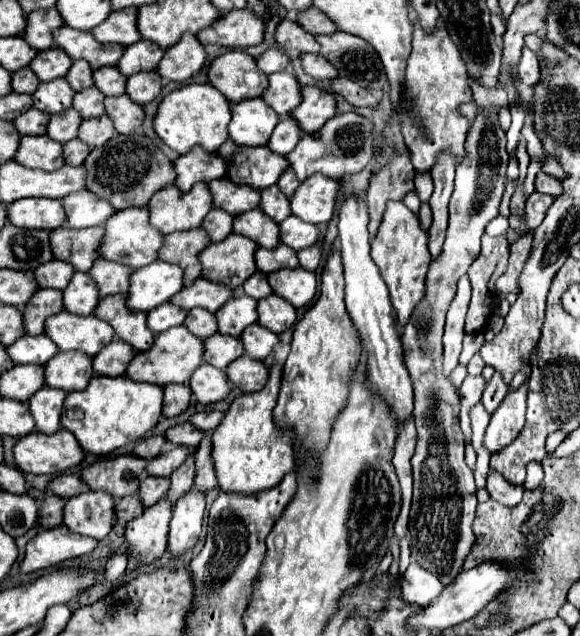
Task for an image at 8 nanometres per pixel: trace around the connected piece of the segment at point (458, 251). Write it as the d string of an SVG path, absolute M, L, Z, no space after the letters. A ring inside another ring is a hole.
M470 79L472 101L478 105L478 115L466 135L466 155L456 167L454 193L450 197L450 217L442 255L430 263L426 275L426 297L416 305L408 325L404 327L406 367L414 383L414 417L418 441L412 471L414 499L410 511L410 551L412 561L440 575L442 583L454 583L454 575L462 571L464 559L474 545L472 521L476 513L476 485L472 469L464 461L464 435L458 425L458 391L450 379L442 377L442 331L444 317L454 299L458 279L468 271L480 251L484 227L498 215L498 205L506 183L506 131L500 127L498 111L510 105L506 87L482 87L478 79Z

